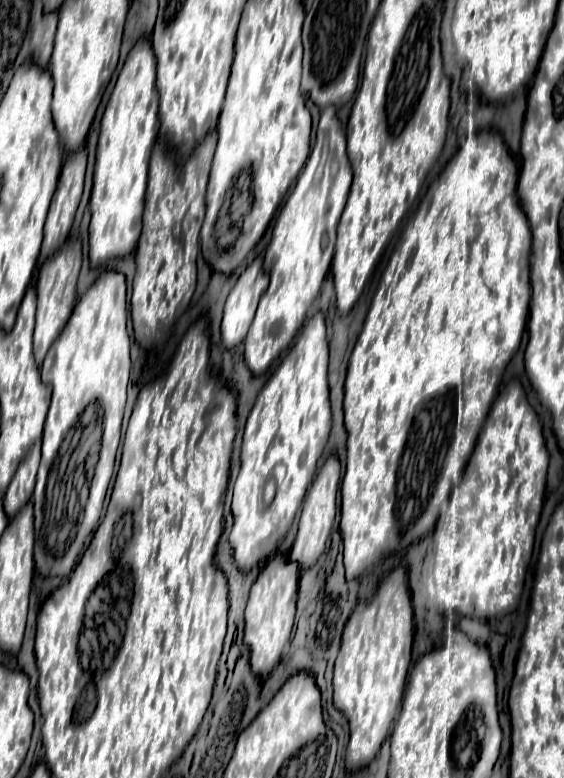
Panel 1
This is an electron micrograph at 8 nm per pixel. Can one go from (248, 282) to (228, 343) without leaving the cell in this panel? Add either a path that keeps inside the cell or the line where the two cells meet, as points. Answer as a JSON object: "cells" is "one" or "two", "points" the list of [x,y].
{"cells":"one","points":[[232,333]]}

